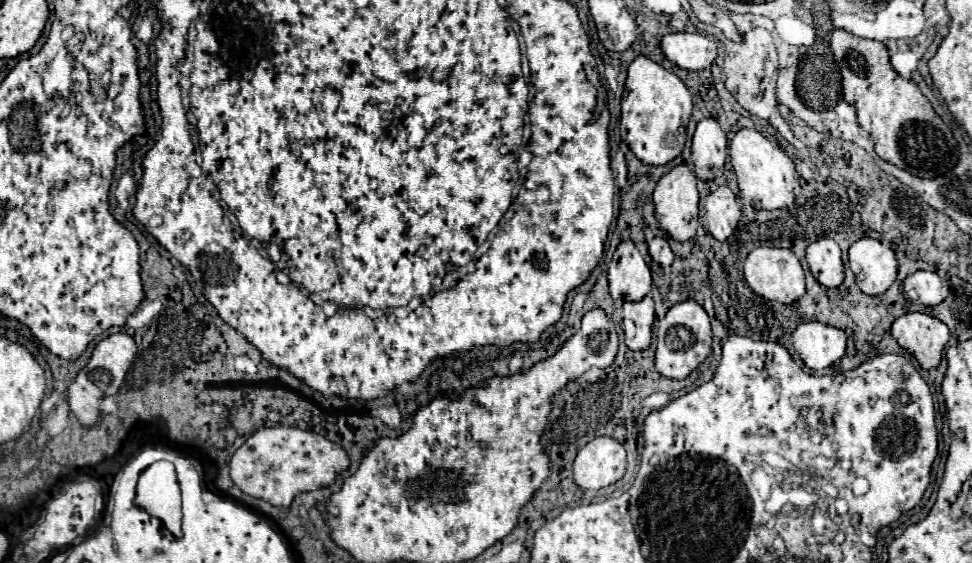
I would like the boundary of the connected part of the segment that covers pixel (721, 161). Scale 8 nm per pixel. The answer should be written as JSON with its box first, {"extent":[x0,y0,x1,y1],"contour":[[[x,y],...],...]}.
{"extent":[692,118,726,180],"contour":[[[714,118],[700,120],[692,142],[692,162],[696,178],[716,180],[724,174],[726,164],[726,134]]]}

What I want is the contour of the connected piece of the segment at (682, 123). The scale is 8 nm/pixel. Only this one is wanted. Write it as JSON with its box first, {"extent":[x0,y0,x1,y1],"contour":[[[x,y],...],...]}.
{"extent":[620,56,692,166],"contour":[[[638,56],[628,66],[624,92],[620,136],[636,158],[650,166],[664,166],[680,156],[686,142],[688,118],[692,114],[692,96],[686,84],[674,72],[662,68],[646,56]]]}

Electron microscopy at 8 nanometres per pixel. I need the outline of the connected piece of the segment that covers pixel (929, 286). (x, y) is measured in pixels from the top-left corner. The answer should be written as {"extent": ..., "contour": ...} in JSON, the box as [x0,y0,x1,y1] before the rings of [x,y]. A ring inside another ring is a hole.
{"extent":[904,272,946,306],"contour":[[[916,272],[904,280],[904,298],[924,306],[936,306],[946,296],[942,292],[942,280],[936,272]]]}

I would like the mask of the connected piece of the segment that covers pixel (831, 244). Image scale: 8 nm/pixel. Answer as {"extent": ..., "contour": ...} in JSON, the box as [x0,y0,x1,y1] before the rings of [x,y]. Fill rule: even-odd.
{"extent":[806,238,844,288],"contour":[[[822,238],[812,242],[806,248],[806,260],[812,276],[822,286],[838,288],[844,282],[844,264],[840,256],[840,246],[834,240]]]}

